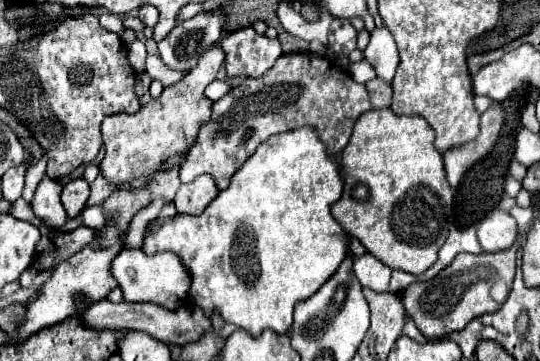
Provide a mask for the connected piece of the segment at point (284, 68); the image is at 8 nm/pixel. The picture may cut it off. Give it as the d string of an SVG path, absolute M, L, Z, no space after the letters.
M287 53L277 59L277 63L263 75L263 77L247 77L239 87L235 87L231 93L227 93L223 99L213 103L213 117L207 125L203 125L195 147L191 147L187 159L181 163L181 183L189 183L195 177L209 173L213 175L219 189L225 189L231 183L233 173L255 153L255 149L267 141L273 133L291 131L297 127L311 125L317 129L319 139L325 145L331 145L327 149L329 155L337 155L343 151L351 137L351 129L357 121L357 117L371 109L369 95L365 91L365 85L359 85L351 79L347 71L341 71L335 63L327 61L325 57L313 55L313 53Z

